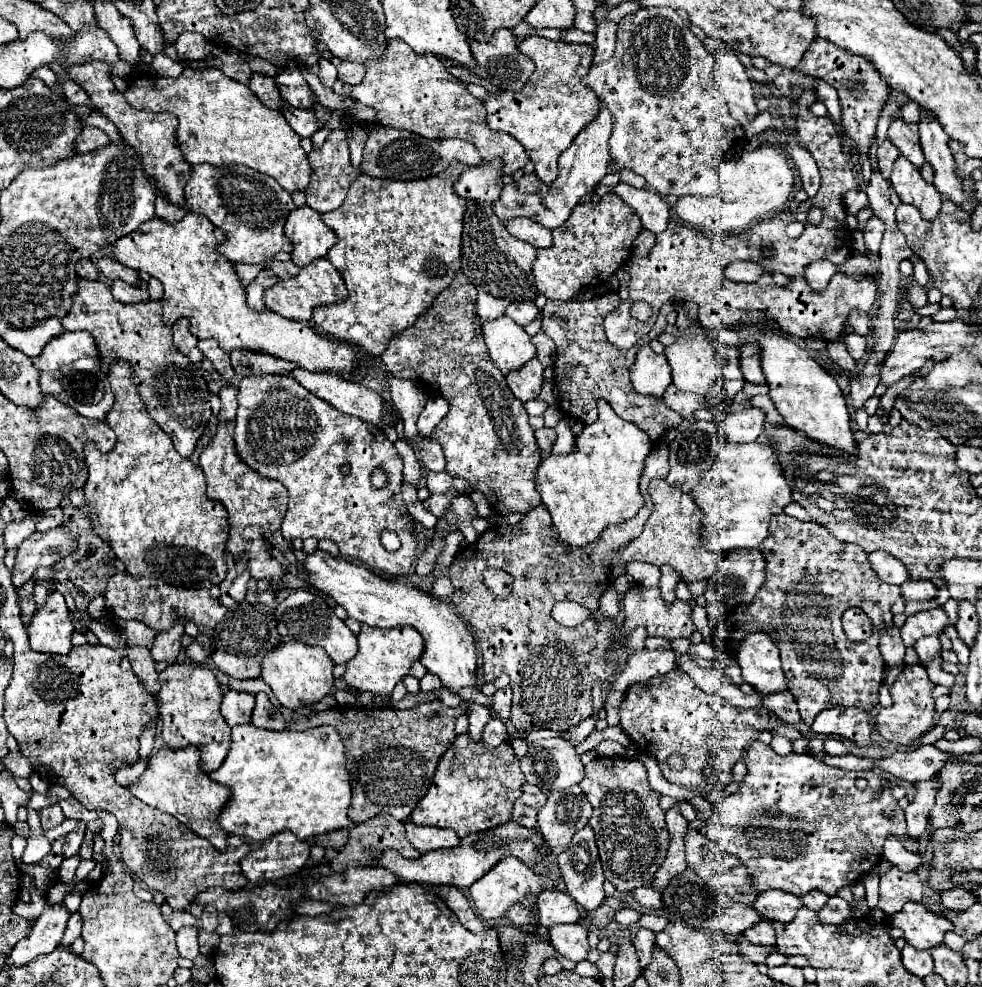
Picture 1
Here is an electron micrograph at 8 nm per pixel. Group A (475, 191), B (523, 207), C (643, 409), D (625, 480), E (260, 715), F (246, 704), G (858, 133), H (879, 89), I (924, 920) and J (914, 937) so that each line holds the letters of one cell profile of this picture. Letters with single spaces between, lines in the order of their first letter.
A
B
C
D
E
F
G H
I J

